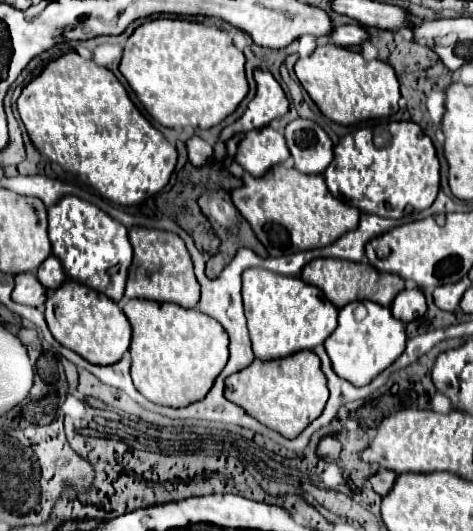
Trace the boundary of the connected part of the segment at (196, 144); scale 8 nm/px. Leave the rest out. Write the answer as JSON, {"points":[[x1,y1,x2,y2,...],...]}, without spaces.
{"points":[[193,136,187,140,187,152,189,152,189,162,199,168,213,156,213,146,207,144,203,138]]}

